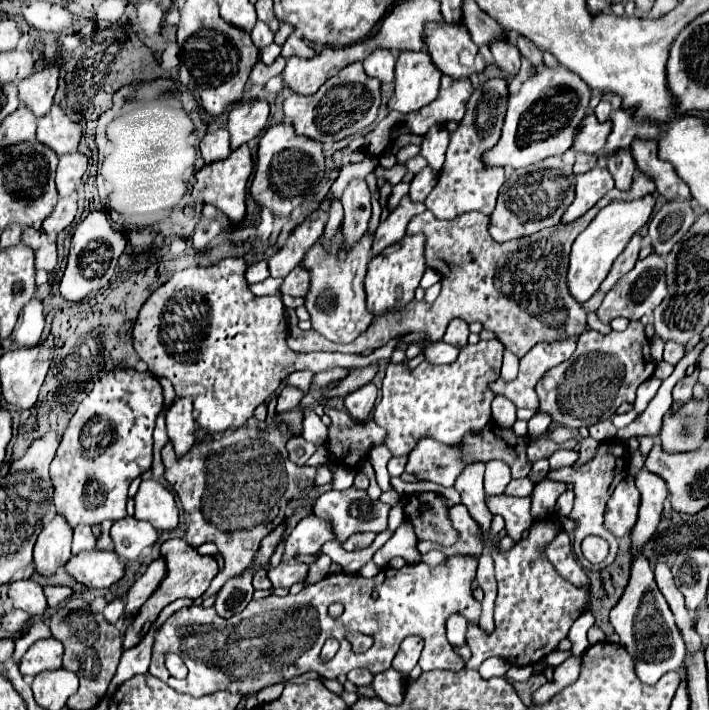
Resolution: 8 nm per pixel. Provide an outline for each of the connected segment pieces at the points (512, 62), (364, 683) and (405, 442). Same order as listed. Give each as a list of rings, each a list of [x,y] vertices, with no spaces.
[[[508,37],[504,41],[492,41],[490,43],[490,51],[494,55],[494,61],[496,65],[508,73],[508,75],[514,75],[518,73],[520,69],[520,53],[518,49],[508,41]]]
[[[356,669],[348,673],[348,681],[352,681],[356,687],[368,687],[372,685],[372,675],[366,669]]]
[[[478,341],[476,345],[466,345],[460,349],[460,355],[456,361],[448,365],[430,365],[420,363],[416,369],[408,371],[406,365],[388,365],[386,377],[382,383],[382,397],[378,405],[374,407],[372,419],[388,431],[388,437],[384,439],[384,445],[390,449],[394,457],[406,457],[414,447],[418,439],[432,437],[444,445],[462,445],[462,437],[470,431],[480,431],[490,419],[490,403],[494,399],[494,393],[488,389],[490,383],[494,383],[500,375],[502,365],[502,353],[504,345],[500,341]]]

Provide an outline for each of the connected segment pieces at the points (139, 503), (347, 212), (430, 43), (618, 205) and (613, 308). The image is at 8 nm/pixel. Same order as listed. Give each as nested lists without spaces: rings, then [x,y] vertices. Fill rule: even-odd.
[[[142,481],[134,497],[134,517],[148,521],[156,531],[174,531],[178,527],[178,509],[174,495],[158,481]]]
[[[352,181],[344,195],[342,195],[342,207],[344,207],[344,221],[342,221],[342,245],[336,253],[338,261],[344,261],[348,255],[348,249],[360,241],[360,237],[366,233],[368,219],[370,219],[370,191],[366,181]]]
[[[442,21],[438,25],[428,25],[424,29],[424,39],[434,65],[452,79],[468,79],[472,73],[482,73],[486,69],[464,23],[450,25]]]
[[[646,195],[646,197],[636,199],[636,201],[614,201],[614,203],[606,205],[590,221],[590,225],[576,237],[576,241],[572,245],[572,253],[570,253],[566,283],[568,283],[570,295],[580,305],[584,301],[588,301],[594,295],[594,291],[602,285],[604,277],[608,275],[608,269],[612,267],[614,259],[622,253],[628,239],[648,221],[648,217],[652,213],[652,207],[654,207],[654,197],[652,195]]]
[[[650,253],[646,259],[640,259],[636,263],[636,267],[626,273],[612,289],[610,293],[604,297],[602,305],[596,309],[596,315],[602,323],[610,323],[616,317],[628,317],[630,321],[638,321],[644,313],[656,309],[662,299],[666,297],[666,275],[664,275],[664,261],[662,257],[658,257],[656,253]]]

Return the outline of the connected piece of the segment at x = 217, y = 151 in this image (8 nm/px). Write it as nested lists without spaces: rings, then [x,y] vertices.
[[[218,129],[214,133],[206,133],[204,139],[200,141],[200,153],[204,163],[212,161],[222,161],[230,153],[230,135],[226,129]]]

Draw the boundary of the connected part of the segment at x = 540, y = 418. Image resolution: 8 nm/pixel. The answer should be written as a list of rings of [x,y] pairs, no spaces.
[[[536,413],[530,421],[528,421],[528,435],[542,435],[548,427],[550,427],[550,423],[552,423],[552,419],[550,419],[550,415],[546,415],[546,413]]]

